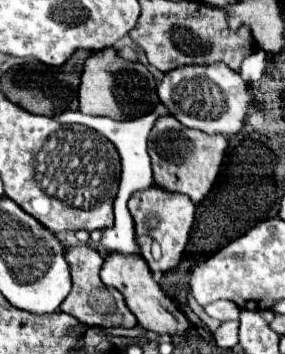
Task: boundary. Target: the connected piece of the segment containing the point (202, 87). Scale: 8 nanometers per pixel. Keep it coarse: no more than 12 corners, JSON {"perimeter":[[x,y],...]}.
{"perimeter":[[225,63],[177,67],[157,87],[185,127],[225,137],[251,103]]}

